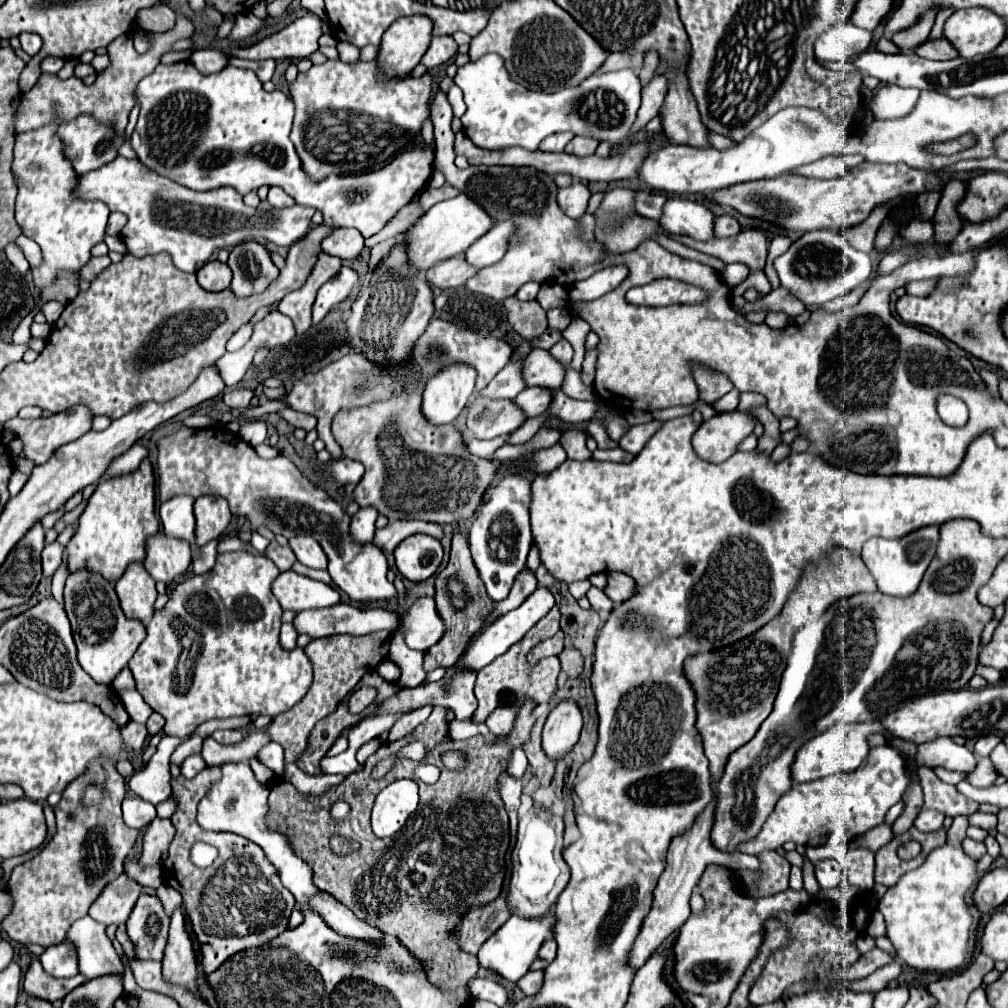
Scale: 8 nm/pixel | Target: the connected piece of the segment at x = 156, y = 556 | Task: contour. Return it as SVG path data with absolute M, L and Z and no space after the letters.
M163 532L151 536L147 540L147 556L143 566L151 574L153 580L171 584L191 564L191 550L189 544L179 538L167 538Z

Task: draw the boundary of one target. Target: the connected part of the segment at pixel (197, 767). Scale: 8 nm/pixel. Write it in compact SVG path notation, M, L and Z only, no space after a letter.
M195 754L195 756L187 758L187 762L181 764L181 774L183 774L185 778L195 778L205 766L207 766L207 764L205 764L205 760L201 758L201 754Z

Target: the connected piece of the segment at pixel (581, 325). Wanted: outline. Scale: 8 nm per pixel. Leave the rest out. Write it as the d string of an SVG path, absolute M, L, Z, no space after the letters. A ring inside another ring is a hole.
M574 318L562 336L573 346L574 356L571 363L573 369L581 370L585 357L585 340L591 331L590 326L581 318Z

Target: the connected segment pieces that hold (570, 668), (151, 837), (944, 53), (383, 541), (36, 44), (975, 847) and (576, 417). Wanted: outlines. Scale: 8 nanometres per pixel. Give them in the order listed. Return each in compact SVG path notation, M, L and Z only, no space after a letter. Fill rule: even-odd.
M565 648L565 650L559 654L559 658L561 658L561 666L563 666L565 676L569 676L569 678L579 676L579 672L583 670L583 660L581 660L579 650L575 650L575 648Z
M155 818L143 836L143 854L139 858L141 866L163 866L167 860L169 844L175 836L175 828L169 820Z
M945 38L939 40L927 40L925 44L921 44L915 54L927 58L927 60L951 60L951 58L959 58L959 52L955 50L955 46L951 46L951 42L947 42Z
M397 520L397 522L389 522L385 528L377 530L373 544L381 546L381 550L385 554L391 554L405 538L409 538L411 534L417 534L417 532L425 532L435 538L443 536L443 528L439 524L419 522L419 520Z
M23 32L23 34L19 34L19 40L21 40L21 48L29 54L29 56L35 56L35 54L39 54L39 50L41 50L41 38L37 36L37 34L29 34L29 32Z
M965 838L965 840L963 840L963 850L965 850L965 854L969 854L969 856L975 858L975 860L979 860L981 856L987 854L985 844L983 844L983 842L975 842L975 840L971 840L971 838Z
M559 390L553 404L551 404L549 414L557 416L569 424L581 424L581 422L591 420L595 416L595 412L599 410L599 404L601 404L599 400L589 400L589 402L573 400Z

